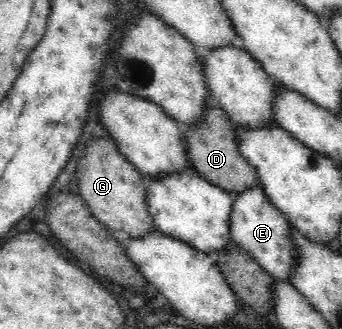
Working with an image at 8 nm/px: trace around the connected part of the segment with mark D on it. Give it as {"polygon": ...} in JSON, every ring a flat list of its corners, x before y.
{"polygon":[[209,108,204,114,203,122,199,126,191,126,185,132,185,144,187,144,187,156,193,168,203,179,211,184,218,185,224,191,235,196,246,189,259,187,260,180,255,167,247,162,247,159,239,152,237,139,237,126,229,115,219,108]]}

